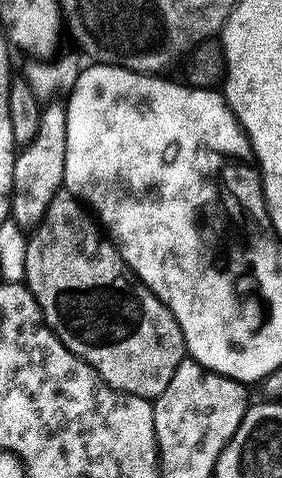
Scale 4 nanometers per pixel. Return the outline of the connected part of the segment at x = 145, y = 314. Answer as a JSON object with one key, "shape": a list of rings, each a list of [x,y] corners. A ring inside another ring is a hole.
{"shape":[[[68,191],[57,192],[46,207],[45,212],[41,214],[35,228],[28,234],[25,243],[25,280],[23,284],[25,288],[31,291],[31,295],[35,300],[37,300],[37,306],[41,309],[41,317],[45,320],[45,325],[50,331],[55,334],[78,359],[86,361],[109,386],[113,389],[117,389],[120,393],[130,393],[136,397],[155,399],[163,391],[163,387],[167,387],[167,383],[171,381],[171,375],[175,373],[175,367],[179,367],[179,363],[186,360],[187,350],[185,348],[185,340],[183,339],[183,331],[179,327],[175,315],[171,315],[171,311],[166,305],[163,304],[148,287],[139,281],[134,273],[129,272],[129,266],[125,264],[125,260],[122,259],[121,254],[118,253],[116,245],[103,236],[98,222],[90,216],[86,206]]]}

